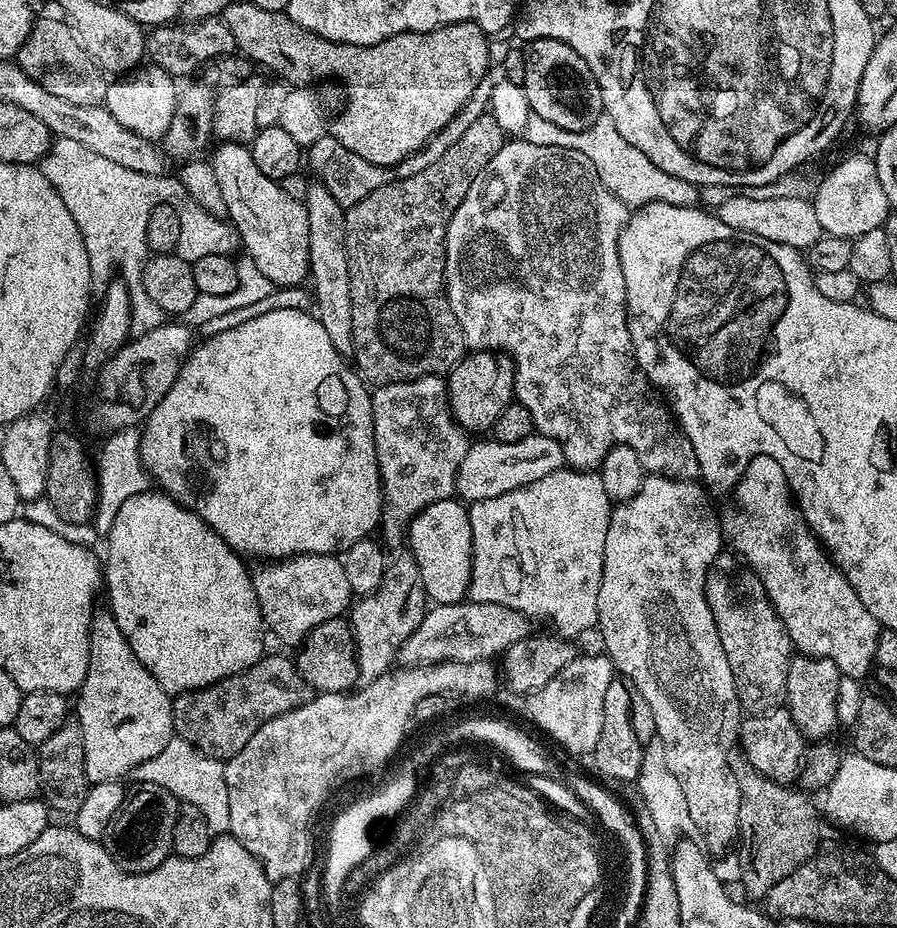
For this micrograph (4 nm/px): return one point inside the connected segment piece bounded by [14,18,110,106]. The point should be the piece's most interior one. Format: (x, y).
(51, 56)

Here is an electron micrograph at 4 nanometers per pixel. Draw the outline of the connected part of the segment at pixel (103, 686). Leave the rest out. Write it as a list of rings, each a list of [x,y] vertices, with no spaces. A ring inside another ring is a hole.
[[[111,611],[93,612],[90,632],[90,662],[86,666],[86,678],[74,700],[74,716],[82,726],[86,778],[89,785],[94,785],[111,780],[123,781],[135,768],[142,766],[142,762],[154,758],[154,754],[159,754],[166,747],[166,742],[173,738],[174,729],[169,693],[164,692],[154,674],[150,674],[150,670],[146,670],[146,666],[138,662],[134,650],[130,650],[130,642],[126,642],[126,634],[118,630],[118,622]]]

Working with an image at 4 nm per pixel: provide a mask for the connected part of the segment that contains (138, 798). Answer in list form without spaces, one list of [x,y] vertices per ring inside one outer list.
[[[141,784],[137,792],[127,797],[123,806],[108,824],[106,847],[125,872],[149,872],[173,855],[174,822],[178,818],[181,801],[170,790],[157,784]]]

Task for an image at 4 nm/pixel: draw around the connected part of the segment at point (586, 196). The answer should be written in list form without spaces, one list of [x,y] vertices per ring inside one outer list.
[[[523,138],[509,139],[502,150],[498,150],[498,154],[486,162],[474,182],[470,182],[470,190],[466,190],[462,206],[458,206],[458,210],[454,210],[454,218],[450,218],[444,239],[444,293],[448,295],[454,318],[458,318],[458,326],[462,326],[464,342],[469,349],[506,352],[516,361],[515,403],[530,410],[532,426],[537,433],[556,439],[561,444],[567,467],[577,470],[599,469],[615,444],[625,444],[634,450],[634,454],[638,454],[638,462],[642,462],[645,473],[675,480],[699,481],[698,454],[694,454],[690,438],[686,438],[669,405],[661,399],[657,389],[652,387],[638,366],[632,349],[626,306],[626,278],[622,278],[622,262],[618,258],[618,238],[629,215],[628,205],[622,203],[610,190],[606,190],[602,178],[598,178],[598,170],[594,170],[586,154],[578,154],[578,150],[566,150],[562,146],[534,146],[534,142]]]

